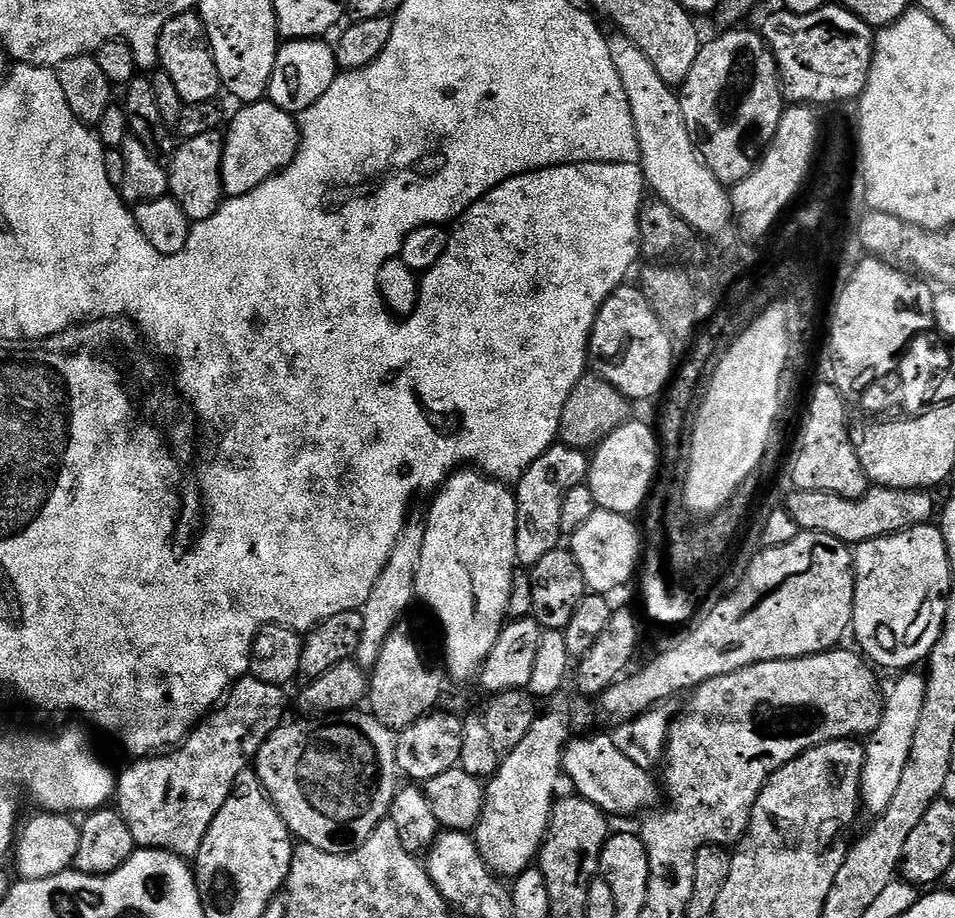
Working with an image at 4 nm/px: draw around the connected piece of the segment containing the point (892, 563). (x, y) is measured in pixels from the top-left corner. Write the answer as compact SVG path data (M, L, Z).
M910 535L878 537L855 545L853 551L856 553L852 556L852 576L850 572L852 636L860 656L877 669L908 668L906 660L911 656L916 623L932 588L928 581L928 560Z

